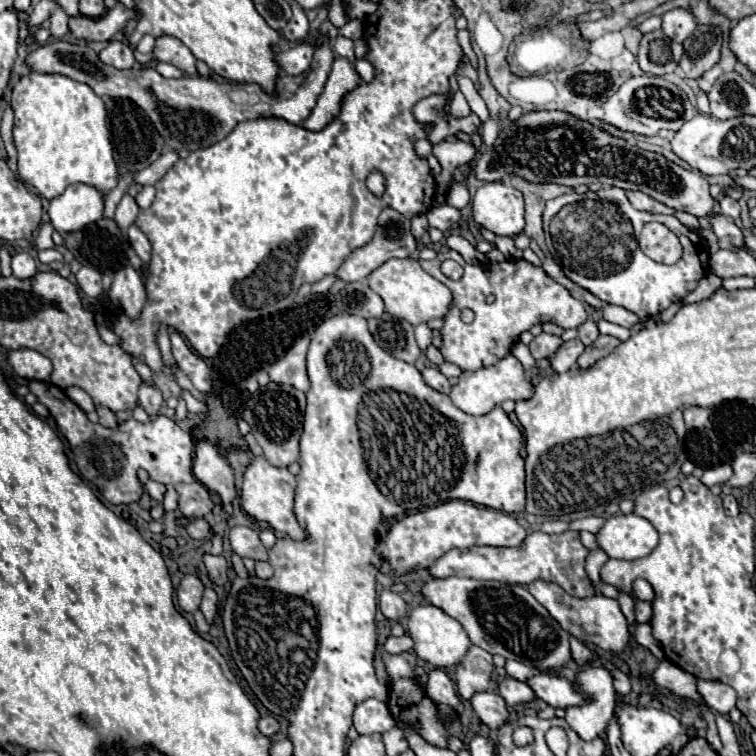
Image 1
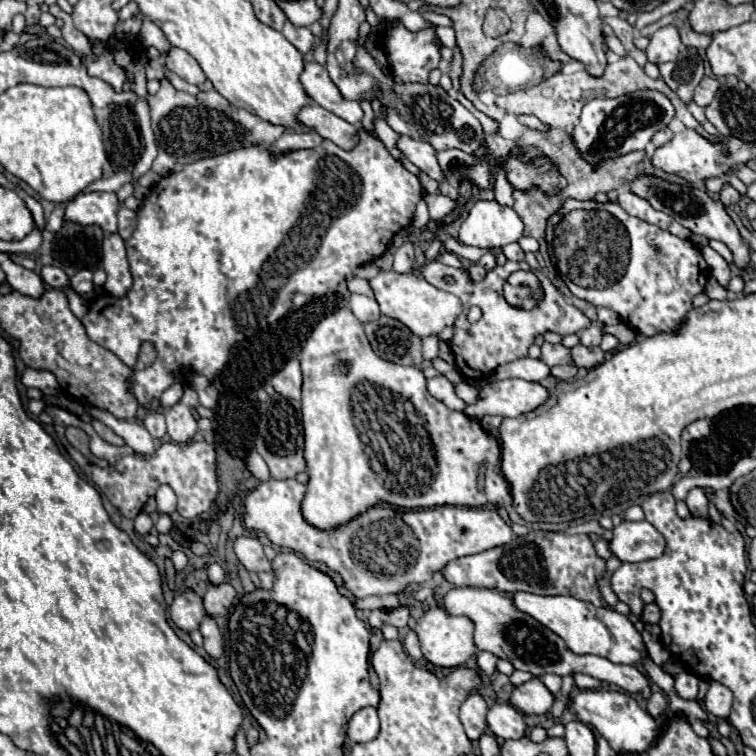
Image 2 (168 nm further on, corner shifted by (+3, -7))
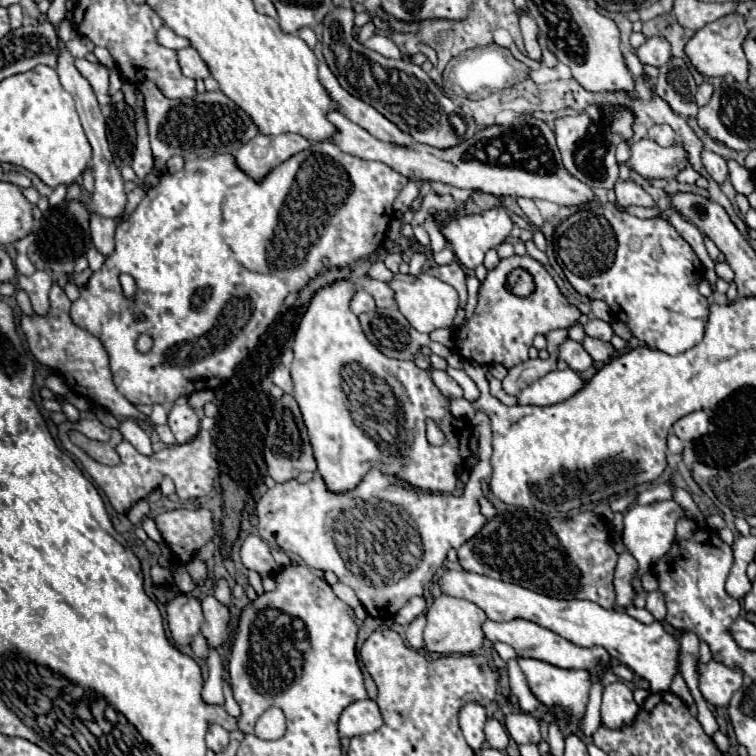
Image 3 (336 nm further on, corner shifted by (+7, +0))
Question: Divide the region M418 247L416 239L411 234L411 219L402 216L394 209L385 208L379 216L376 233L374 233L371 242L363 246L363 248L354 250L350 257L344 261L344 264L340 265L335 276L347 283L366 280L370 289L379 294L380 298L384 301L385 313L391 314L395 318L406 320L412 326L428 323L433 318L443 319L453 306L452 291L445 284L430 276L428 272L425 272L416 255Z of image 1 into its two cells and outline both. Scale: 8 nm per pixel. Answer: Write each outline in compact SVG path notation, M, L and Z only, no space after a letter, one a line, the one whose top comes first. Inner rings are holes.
M385 208L379 216L376 233L374 233L371 242L363 246L363 248L354 250L350 257L344 261L344 264L340 265L335 276L347 283L365 281L370 272L373 272L378 266L392 258L416 256L418 247L416 239L411 234L411 219L402 216L394 209Z
M417 255L408 258L392 258L384 262L368 274L366 281L370 289L379 294L384 301L385 313L406 320L412 326L428 323L433 318L443 319L453 306L452 291L425 272Z

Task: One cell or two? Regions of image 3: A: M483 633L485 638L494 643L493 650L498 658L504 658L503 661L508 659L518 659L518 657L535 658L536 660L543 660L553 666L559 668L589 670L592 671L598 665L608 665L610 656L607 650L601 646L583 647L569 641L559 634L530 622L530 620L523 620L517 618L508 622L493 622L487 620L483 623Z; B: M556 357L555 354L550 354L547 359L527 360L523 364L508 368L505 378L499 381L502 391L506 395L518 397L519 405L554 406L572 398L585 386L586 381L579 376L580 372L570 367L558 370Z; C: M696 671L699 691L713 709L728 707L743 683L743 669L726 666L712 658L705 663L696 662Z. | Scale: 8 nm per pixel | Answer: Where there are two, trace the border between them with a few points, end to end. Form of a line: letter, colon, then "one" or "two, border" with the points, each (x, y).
A: two, border (494, 643), (496, 641), (507, 643), (514, 650), (517, 657)
B: two, border (557, 369), (549, 371), (529, 383), (518, 396)
C: one

